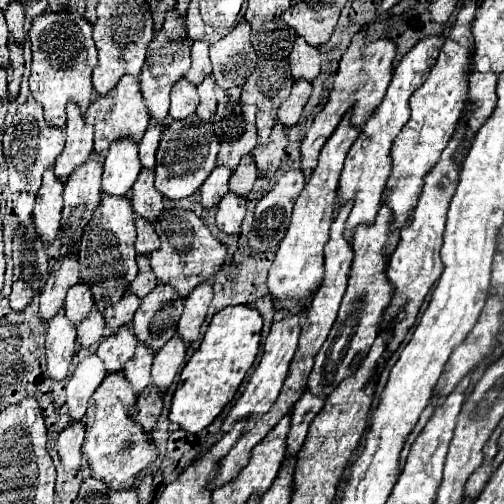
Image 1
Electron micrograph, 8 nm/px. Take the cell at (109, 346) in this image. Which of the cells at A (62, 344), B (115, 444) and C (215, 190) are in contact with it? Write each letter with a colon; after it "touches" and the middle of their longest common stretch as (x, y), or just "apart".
A: apart
B: touches (115, 373)
C: apart

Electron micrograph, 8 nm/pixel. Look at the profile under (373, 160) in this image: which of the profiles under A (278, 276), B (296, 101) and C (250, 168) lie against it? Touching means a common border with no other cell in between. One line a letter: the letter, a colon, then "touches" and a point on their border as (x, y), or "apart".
A: touches (343, 165)
B: apart
C: apart

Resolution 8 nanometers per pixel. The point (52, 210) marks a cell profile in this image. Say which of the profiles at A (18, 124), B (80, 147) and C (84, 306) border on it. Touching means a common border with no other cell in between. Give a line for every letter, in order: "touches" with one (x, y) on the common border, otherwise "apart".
A: touches (42, 179)
B: touches (56, 177)
C: apart

